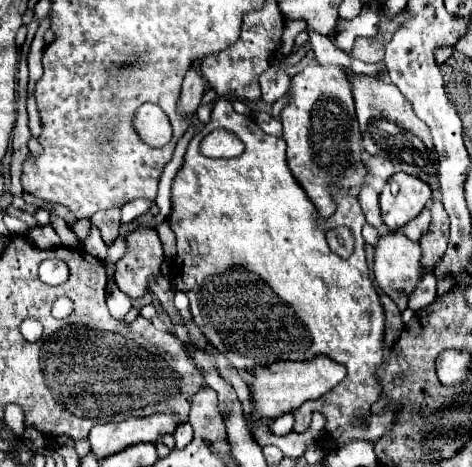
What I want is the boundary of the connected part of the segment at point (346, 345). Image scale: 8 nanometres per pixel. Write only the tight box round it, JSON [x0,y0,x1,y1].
[168,98,384,448]

